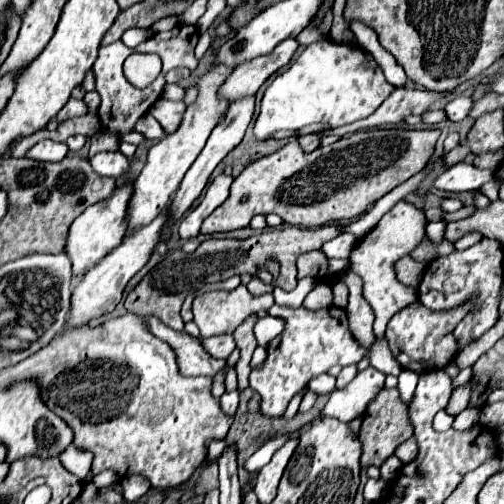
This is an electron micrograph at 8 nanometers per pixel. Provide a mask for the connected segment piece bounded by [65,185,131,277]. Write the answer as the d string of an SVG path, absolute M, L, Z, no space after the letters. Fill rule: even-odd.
M131 185L117 187L117 193L113 197L99 201L97 205L87 207L69 227L69 235L65 241L65 253L75 265L75 277L85 275L89 269L93 269L105 255L109 255L123 239L125 235L125 209L129 201Z

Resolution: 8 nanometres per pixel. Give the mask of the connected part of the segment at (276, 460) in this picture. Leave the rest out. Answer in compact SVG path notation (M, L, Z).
M289 439L275 455L273 459L259 469L257 479L255 479L255 495L259 501L273 501L277 495L277 485L281 481L281 475L291 459L291 455L297 449L297 439Z

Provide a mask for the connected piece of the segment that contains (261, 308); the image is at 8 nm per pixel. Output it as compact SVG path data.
M245 285L233 291L207 291L193 301L195 323L201 337L233 333L249 313L267 313L273 305L273 295L253 297Z

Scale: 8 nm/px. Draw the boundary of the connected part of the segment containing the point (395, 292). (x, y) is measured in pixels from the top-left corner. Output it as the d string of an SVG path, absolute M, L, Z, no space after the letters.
M399 201L391 211L387 211L381 221L367 233L363 235L363 239L353 247L351 251L351 267L353 273L357 273L363 279L363 297L369 301L369 305L375 311L375 337L383 339L385 337L385 327L387 321L403 307L407 307L409 303L413 303L417 299L417 289L413 287L405 287L399 283L397 279L397 271L395 271L395 263L401 257L407 257L425 237L425 227L427 227L427 217L425 211L421 207L415 207L409 201Z

